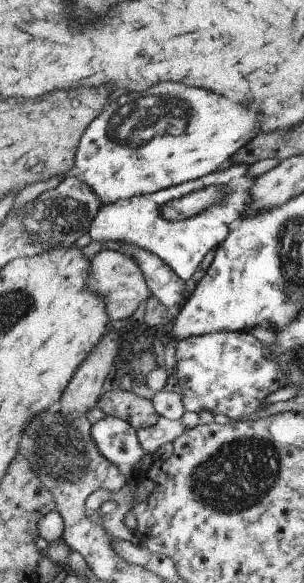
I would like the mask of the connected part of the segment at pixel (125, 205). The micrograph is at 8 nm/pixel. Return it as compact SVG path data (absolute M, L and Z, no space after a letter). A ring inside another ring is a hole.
M230 163L223 165L219 170L212 171L207 175L198 177L193 181L188 181L179 185L169 186L167 189L156 191L143 196L133 196L127 199L121 199L102 204L91 220L88 234L93 241L122 241L131 246L139 247L143 251L153 253L159 257L162 263L170 267L177 275L178 279L187 281L199 267L201 259L213 247L221 243L227 235L231 225L247 210L249 207L249 187L253 185L255 177L247 174L249 165L247 163ZM211 185L229 185L231 193L223 203L211 205L209 209L201 211L195 217L182 219L181 221L165 221L159 213L163 203L173 199L179 199L181 195L189 195L201 187Z

